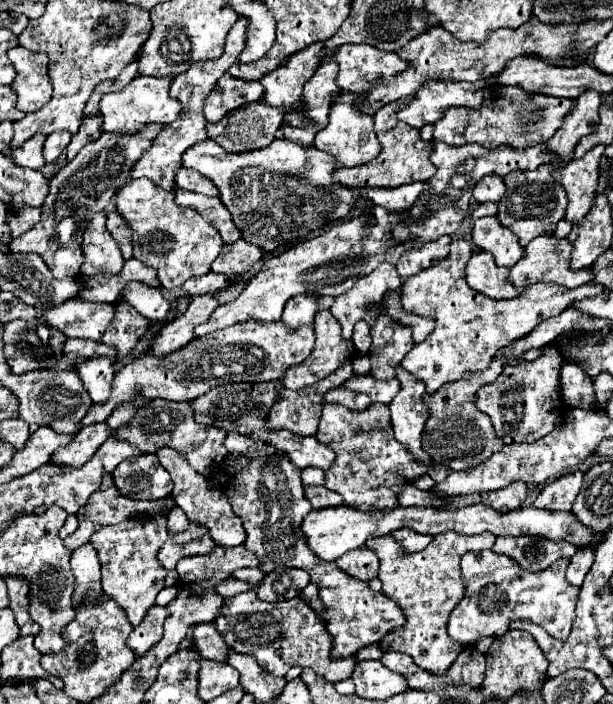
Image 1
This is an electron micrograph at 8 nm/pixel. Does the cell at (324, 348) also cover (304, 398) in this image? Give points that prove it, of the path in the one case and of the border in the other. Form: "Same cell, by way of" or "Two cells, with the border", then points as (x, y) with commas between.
Two cells, with the border (283, 388), (290, 390), (309, 388), (311, 385), (317, 384), (317, 381), (336, 372), (351, 357)

